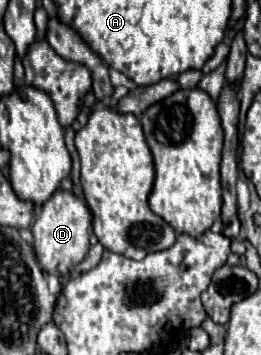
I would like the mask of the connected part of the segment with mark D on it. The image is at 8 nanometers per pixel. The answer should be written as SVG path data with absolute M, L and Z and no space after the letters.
M57 190L41 208L33 224L35 254L41 264L51 274L67 274L75 264L79 264L89 250L89 232L93 226L93 214L87 202L73 190Z

